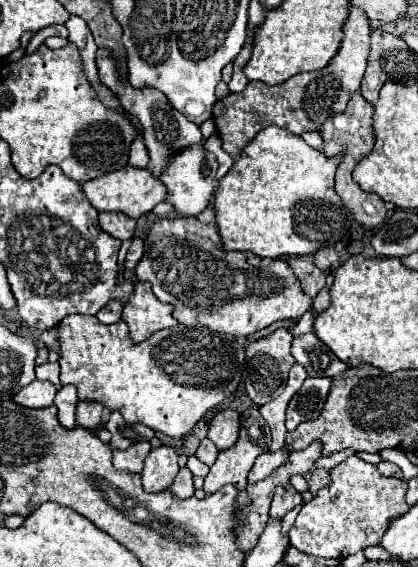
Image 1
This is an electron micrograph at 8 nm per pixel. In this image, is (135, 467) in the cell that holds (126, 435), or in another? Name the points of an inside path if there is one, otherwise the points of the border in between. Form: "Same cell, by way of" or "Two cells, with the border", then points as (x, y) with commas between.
Two cells, with the border (112, 449), (126, 450), (127, 448), (129, 448), (129, 446), (135, 445), (137, 442), (150, 442)

